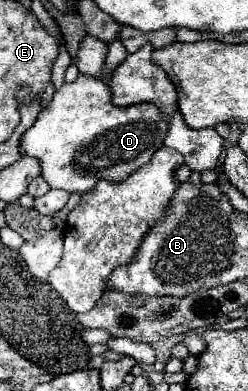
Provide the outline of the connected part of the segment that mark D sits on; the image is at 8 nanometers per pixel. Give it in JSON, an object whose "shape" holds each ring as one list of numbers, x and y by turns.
{"shape":[[78,74,74,82,64,82,52,96,52,100,46,104,46,108,40,110,38,120,34,126,30,126,20,136,20,150,26,156,32,156,40,162,42,176,50,184,50,188,60,188,70,194,86,194,90,192,98,180,108,182,122,182,130,174,134,174,140,166,144,166,152,154,164,146,164,138,168,134,168,122,160,118,158,106,150,102,142,102,136,106,118,108,110,104,110,88,104,80,94,76]]}

